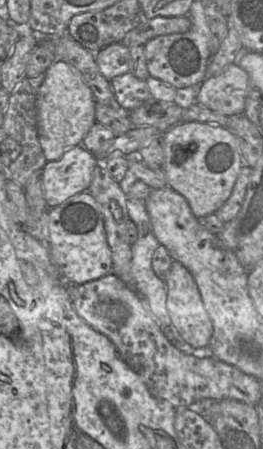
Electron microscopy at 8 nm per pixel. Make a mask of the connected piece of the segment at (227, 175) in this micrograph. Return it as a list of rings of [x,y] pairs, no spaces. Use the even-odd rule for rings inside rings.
[[[191,121],[174,125],[163,133],[163,151],[161,169],[165,175],[166,186],[187,200],[196,218],[215,213],[226,202],[243,165],[235,136],[226,127],[209,123]]]

